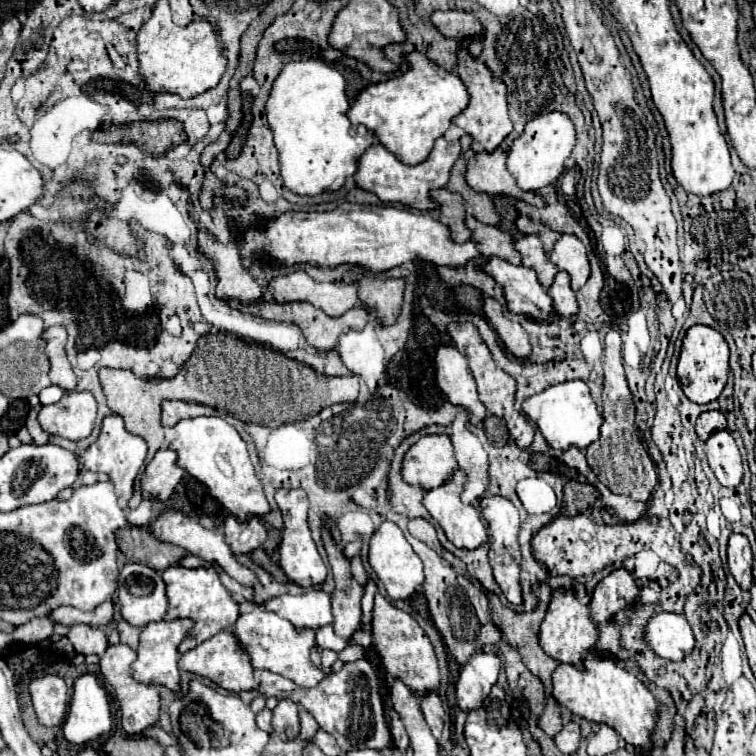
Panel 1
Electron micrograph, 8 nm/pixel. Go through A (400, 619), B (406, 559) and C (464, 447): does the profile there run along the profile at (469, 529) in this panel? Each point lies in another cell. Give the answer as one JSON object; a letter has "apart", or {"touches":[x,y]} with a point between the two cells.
{"A":"apart","B":"apart","C":{"touches":[462,488]}}

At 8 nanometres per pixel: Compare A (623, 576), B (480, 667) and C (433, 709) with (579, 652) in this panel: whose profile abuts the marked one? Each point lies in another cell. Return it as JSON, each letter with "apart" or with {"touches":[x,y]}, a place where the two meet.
{"A":{"touches":[589,616]},"B":"apart","C":"apart"}

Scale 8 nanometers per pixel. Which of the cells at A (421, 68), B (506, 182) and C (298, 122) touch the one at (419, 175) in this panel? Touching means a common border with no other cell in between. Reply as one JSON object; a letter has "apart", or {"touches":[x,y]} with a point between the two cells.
{"A":{"touches":[403,162]},"B":{"touches":[459,148]},"C":{"touches":[360,155]}}

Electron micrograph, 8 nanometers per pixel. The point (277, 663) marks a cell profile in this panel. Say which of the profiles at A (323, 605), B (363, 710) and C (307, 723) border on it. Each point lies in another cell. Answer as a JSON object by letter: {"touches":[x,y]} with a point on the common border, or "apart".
{"A":{"touches":[286,619]},"B":{"touches":[289,678]},"C":"apart"}

